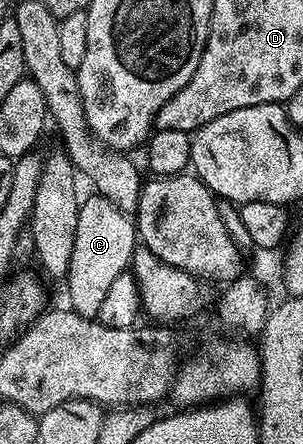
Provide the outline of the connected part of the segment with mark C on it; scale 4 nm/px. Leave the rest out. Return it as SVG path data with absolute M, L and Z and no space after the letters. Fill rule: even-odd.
M91 193L79 204L77 237L73 241L73 257L69 257L69 269L65 286L71 298L70 310L87 319L98 316L101 300L107 291L130 268L131 258L137 250L137 224L128 212L117 206L106 195Z

